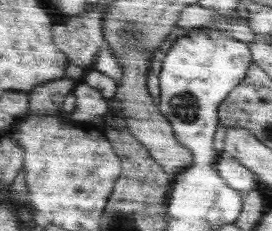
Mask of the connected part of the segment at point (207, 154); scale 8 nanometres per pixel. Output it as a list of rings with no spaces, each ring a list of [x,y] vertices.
[[[215,27],[208,31],[191,29],[188,35],[173,41],[163,60],[157,59],[155,51],[151,53],[148,92],[171,122],[177,141],[192,150],[193,165],[215,167],[220,155],[213,149],[213,139],[219,125],[220,105],[244,79],[251,63],[251,47]]]

